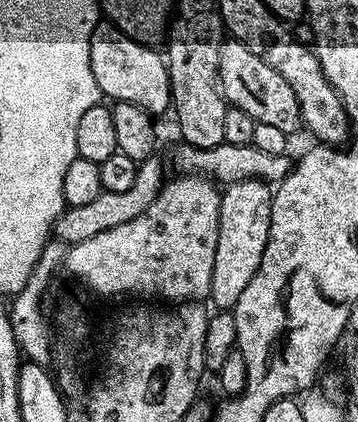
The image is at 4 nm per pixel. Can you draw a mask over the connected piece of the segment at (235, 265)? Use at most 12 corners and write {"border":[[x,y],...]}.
{"border":[[273,188],[221,192],[211,291],[235,308],[269,239]]}

